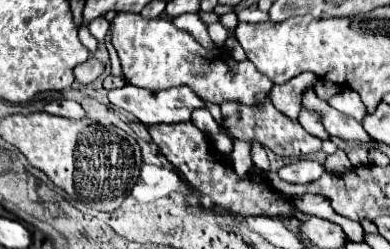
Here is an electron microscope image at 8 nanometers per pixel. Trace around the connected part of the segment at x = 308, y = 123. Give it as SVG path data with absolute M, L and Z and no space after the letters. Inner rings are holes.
M302 108L299 114L299 123L303 125L303 129L307 133L311 133L311 135L315 135L319 139L329 139L329 133L321 125L321 116L319 113L313 113L313 111Z

